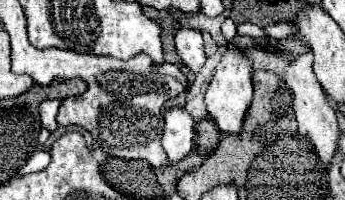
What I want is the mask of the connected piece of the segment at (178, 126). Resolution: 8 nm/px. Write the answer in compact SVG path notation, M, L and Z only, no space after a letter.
M170 107L164 113L162 147L168 153L168 163L180 161L194 147L194 117L184 107Z

